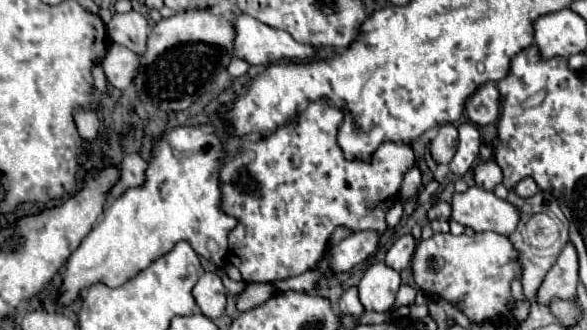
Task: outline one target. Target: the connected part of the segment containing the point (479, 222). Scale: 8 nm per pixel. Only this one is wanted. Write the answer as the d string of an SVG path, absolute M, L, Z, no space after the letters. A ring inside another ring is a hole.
M471 186L463 194L453 194L451 220L469 226L475 232L497 232L509 236L519 222L519 212L507 200L499 200L493 192Z

